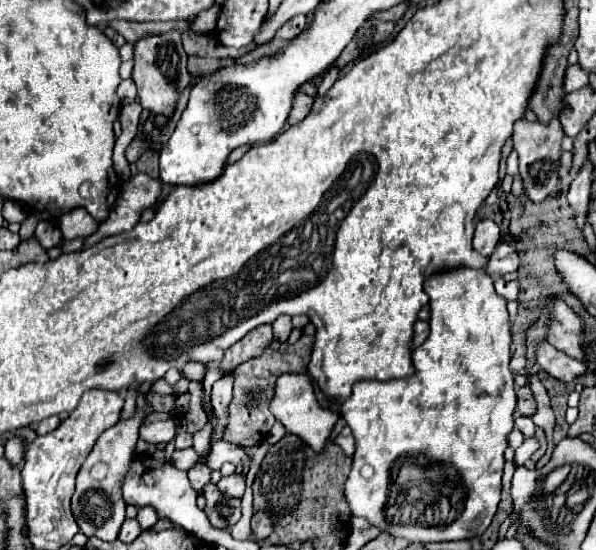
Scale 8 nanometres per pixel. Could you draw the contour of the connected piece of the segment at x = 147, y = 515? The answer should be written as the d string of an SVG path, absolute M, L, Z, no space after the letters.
M143 506L143 508L139 510L139 514L137 514L137 520L139 520L139 524L141 524L143 530L151 528L151 526L157 522L157 512L155 512L155 508Z

